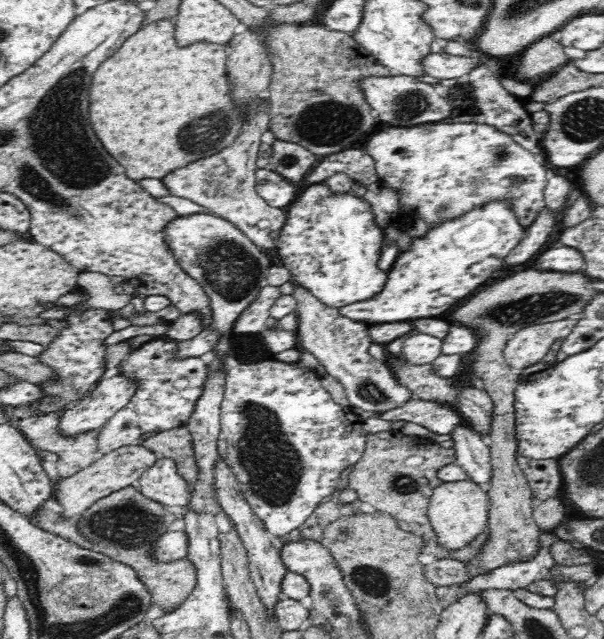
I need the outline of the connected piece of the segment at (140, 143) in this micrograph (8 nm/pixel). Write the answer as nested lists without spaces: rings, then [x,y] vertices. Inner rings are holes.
[[[171,18],[142,26],[97,68],[90,84],[89,114],[93,130],[97,132],[107,152],[125,168],[126,175],[134,181],[145,178],[161,180],[175,168],[221,152],[223,148],[231,146],[242,133],[243,122],[232,103],[226,72],[229,52],[227,45],[195,42],[181,48],[177,44],[174,30]]]

